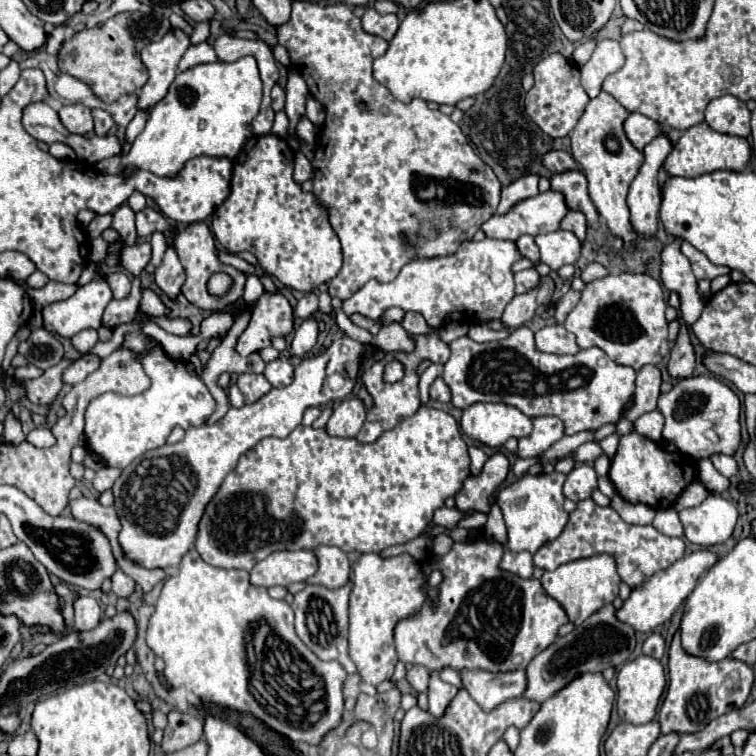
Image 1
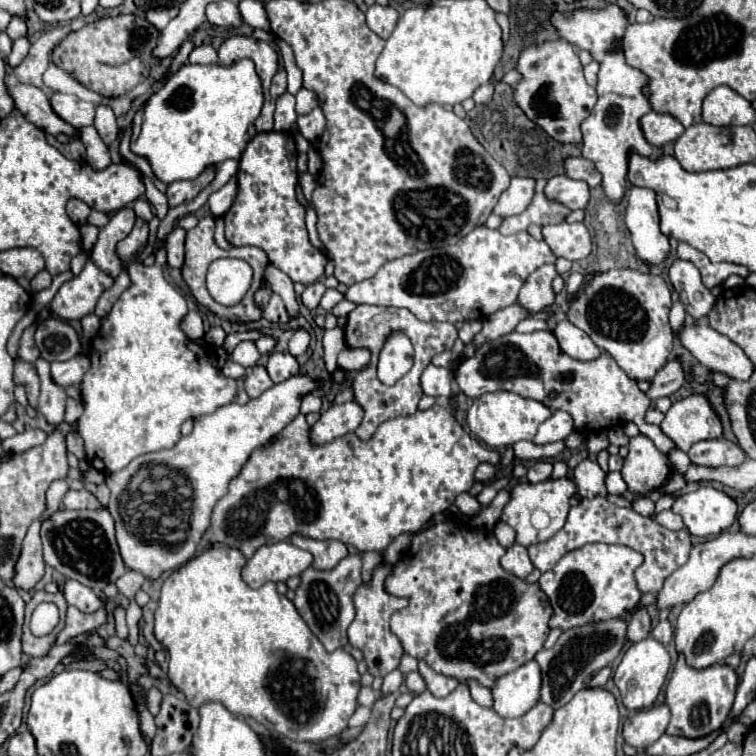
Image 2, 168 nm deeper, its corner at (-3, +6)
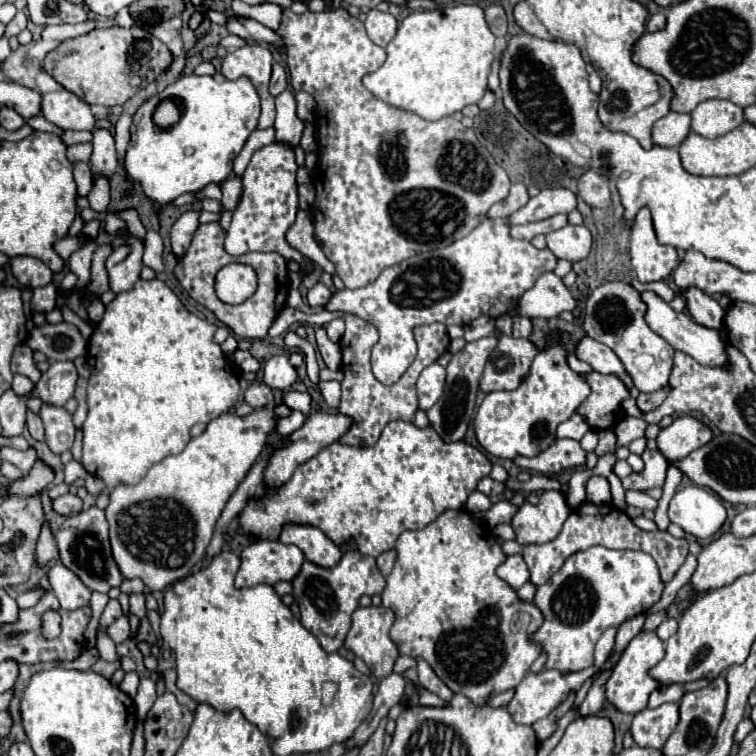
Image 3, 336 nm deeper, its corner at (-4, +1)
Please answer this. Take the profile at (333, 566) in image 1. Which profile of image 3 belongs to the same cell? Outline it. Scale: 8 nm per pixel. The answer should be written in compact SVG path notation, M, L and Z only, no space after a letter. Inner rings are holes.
M287 523L281 529L279 541L297 545L307 561L321 567L333 567L339 561L339 555L343 555L341 549L321 529L311 525Z

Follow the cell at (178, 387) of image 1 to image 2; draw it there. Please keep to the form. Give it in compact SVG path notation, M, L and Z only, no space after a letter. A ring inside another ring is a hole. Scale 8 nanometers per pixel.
M130 262L128 274L132 284L120 294L112 312L102 320L100 332L90 342L90 370L82 380L84 414L78 420L78 434L84 430L84 448L88 462L104 472L116 472L128 466L136 456L170 448L180 440L180 426L188 418L212 414L220 406L234 402L236 380L214 374L208 350L194 344L182 330L180 320L188 312L186 300L164 280L160 266L144 266Z

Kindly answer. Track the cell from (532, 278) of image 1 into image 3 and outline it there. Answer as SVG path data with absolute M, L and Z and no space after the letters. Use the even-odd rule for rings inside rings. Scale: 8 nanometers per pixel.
M543 273L537 283L519 299L519 315L523 317L557 317L563 311L575 311L577 299L555 273Z

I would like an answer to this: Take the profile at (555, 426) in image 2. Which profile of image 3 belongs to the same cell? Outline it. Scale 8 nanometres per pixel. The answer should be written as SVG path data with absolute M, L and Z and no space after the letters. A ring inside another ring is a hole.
M575 413L569 421L565 421L565 423L561 423L561 425L557 427L557 437L567 437L567 439L579 441L589 429L591 429L591 427L587 425L585 417L579 415L579 413Z

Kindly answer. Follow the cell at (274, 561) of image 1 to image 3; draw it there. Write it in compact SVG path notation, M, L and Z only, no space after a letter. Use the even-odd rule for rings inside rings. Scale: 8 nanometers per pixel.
M257 539L241 551L241 567L235 577L235 587L243 589L243 587L255 587L259 583L275 585L277 581L291 581L299 573L303 561L305 561L303 551L295 545L283 545L271 539Z

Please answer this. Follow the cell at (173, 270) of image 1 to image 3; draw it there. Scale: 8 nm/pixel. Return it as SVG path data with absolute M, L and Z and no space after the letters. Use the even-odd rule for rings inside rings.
M195 209L185 211L171 227L171 245L173 245L175 257L183 257L183 253L187 251L191 237L199 227L199 215L201 211L195 211Z

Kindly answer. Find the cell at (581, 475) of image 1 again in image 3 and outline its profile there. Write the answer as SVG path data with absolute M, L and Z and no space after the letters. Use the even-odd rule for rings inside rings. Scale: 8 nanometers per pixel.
M593 475L587 481L587 501L593 505L605 505L611 501L611 491L609 491L609 481L605 477Z

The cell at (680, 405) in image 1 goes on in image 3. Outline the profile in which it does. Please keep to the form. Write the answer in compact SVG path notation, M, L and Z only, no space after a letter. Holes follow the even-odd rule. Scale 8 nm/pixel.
M677 417L673 425L659 431L657 447L669 461L685 459L691 451L703 447L713 437L711 429L695 417Z

